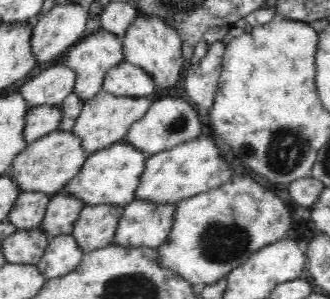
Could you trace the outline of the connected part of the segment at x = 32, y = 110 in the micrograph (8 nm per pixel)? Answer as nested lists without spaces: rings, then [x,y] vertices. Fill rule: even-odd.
[[[60,105],[30,107],[25,115],[24,139],[27,145],[59,129],[62,110]]]

